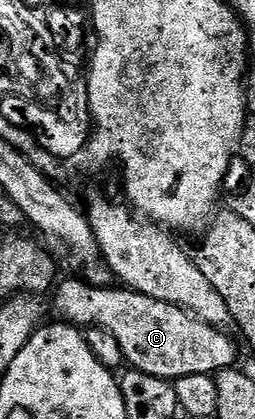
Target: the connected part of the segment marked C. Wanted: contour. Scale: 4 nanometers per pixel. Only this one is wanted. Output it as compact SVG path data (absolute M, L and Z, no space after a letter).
M71 278L75 280L63 280L60 279L58 283L54 285L53 297L55 296L55 312L60 321L68 324L74 324L76 328L82 330L84 328L92 328L93 326L101 326L105 330L109 330L109 334L113 334L113 338L117 340L117 346L121 348L121 354L124 361L132 369L144 372L145 375L149 375L153 380L162 380L166 382L174 382L181 378L189 378L189 374L205 374L206 376L212 375L226 368L232 367L236 363L235 360L235 344L227 336L222 336L224 333L220 329L212 328L210 324L203 323L197 317L192 316L191 313L184 311L183 308L173 306L169 302L161 302L157 298L145 298L145 294L140 292L133 292L126 286L108 286L105 288L94 288L91 284L87 283L81 278Z

